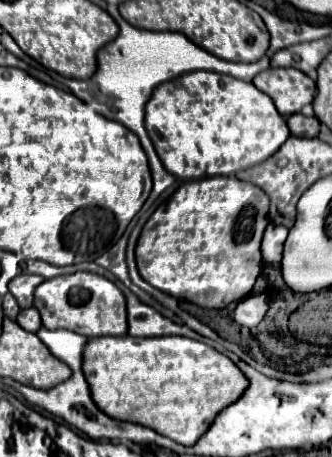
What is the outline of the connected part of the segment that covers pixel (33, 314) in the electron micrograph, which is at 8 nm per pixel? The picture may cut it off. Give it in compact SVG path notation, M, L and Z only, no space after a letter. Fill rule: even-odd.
M29 307L29 309L23 309L23 311L19 313L17 323L19 323L23 329L35 333L35 331L41 329L41 315L39 315L39 311L37 311L35 307Z

